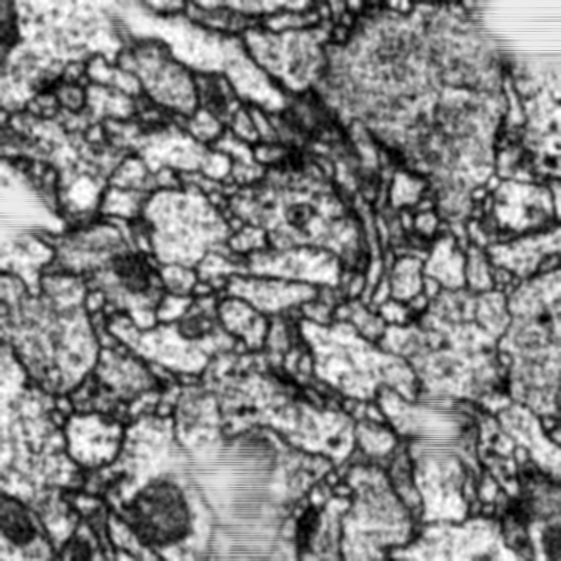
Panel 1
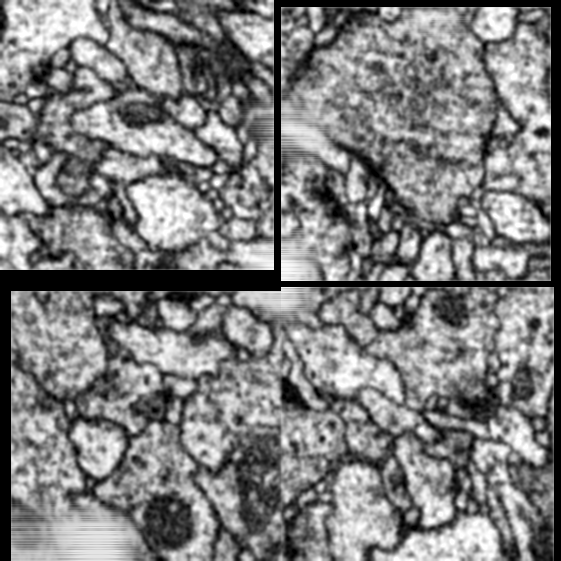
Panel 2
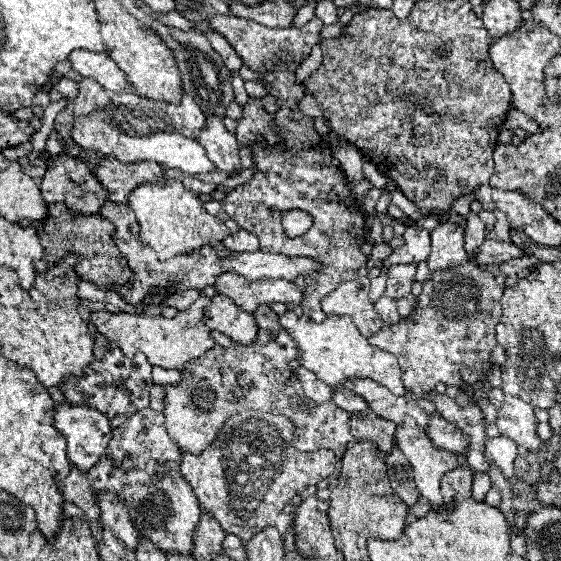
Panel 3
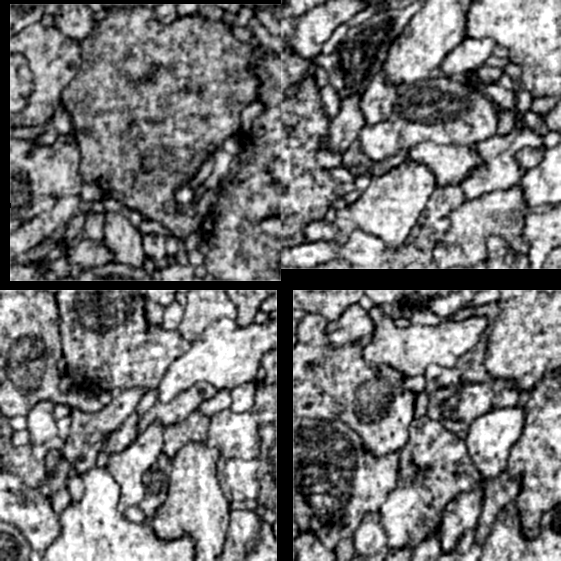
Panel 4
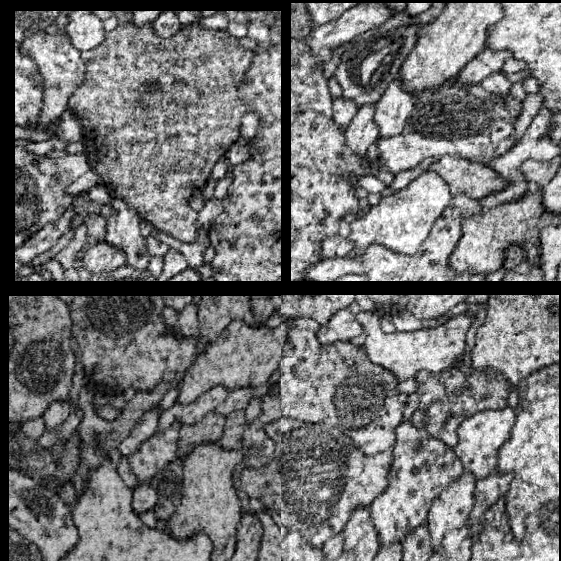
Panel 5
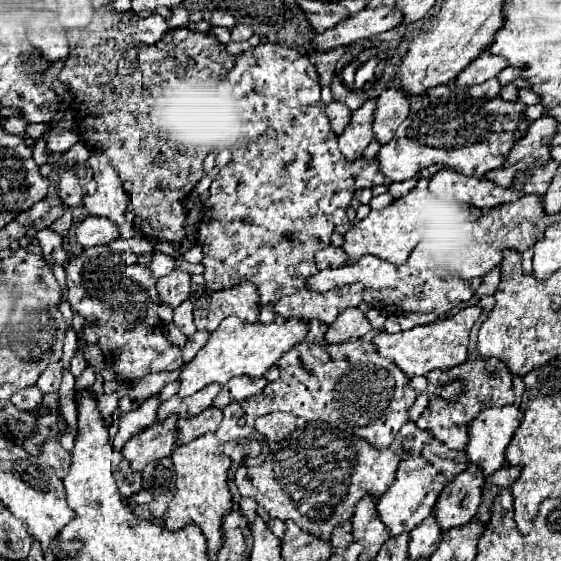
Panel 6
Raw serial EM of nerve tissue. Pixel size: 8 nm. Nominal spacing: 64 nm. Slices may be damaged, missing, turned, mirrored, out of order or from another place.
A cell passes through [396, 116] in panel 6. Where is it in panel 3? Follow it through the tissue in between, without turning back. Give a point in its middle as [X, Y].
[187, 118]

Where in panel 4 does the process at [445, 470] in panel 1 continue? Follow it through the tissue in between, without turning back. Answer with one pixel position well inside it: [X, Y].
[127, 468]

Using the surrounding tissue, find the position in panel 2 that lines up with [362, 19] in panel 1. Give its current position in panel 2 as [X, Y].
[351, 25]

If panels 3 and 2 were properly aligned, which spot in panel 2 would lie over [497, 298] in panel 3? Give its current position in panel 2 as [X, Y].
[490, 304]

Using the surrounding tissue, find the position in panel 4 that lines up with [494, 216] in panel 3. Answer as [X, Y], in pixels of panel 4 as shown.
[76, 219]

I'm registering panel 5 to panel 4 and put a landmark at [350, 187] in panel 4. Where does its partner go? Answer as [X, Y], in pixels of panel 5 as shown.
[361, 202]

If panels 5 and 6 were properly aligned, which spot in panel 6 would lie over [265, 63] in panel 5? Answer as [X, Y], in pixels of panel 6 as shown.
[250, 65]

